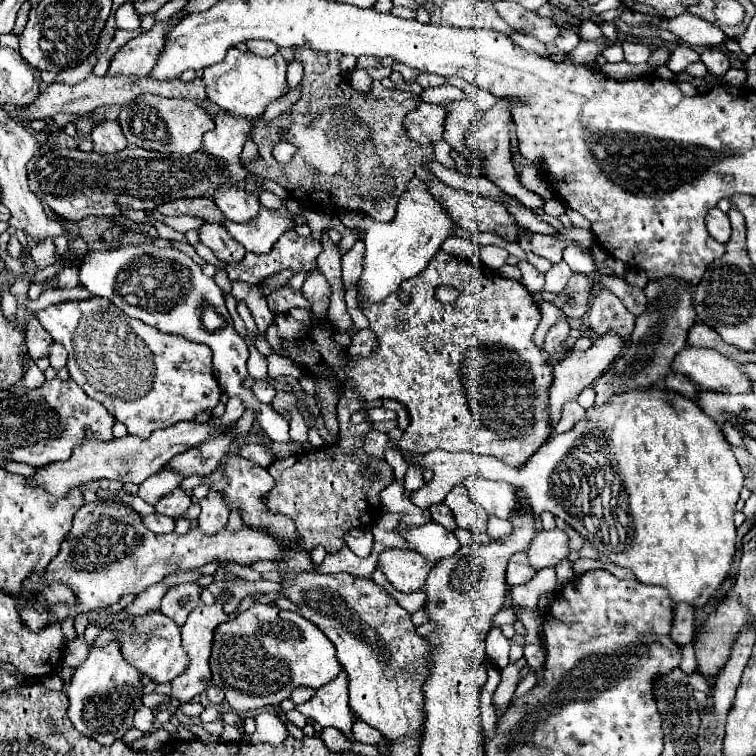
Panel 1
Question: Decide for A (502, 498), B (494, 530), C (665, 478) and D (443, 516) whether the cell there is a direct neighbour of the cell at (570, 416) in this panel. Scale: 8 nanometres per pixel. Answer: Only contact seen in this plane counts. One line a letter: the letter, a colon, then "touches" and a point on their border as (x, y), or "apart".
A: apart
B: apart
C: touches (573, 425)
D: apart

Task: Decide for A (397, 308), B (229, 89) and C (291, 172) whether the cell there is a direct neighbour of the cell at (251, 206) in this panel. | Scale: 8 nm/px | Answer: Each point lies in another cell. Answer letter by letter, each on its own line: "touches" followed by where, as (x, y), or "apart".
A: apart
B: apart
C: apart

